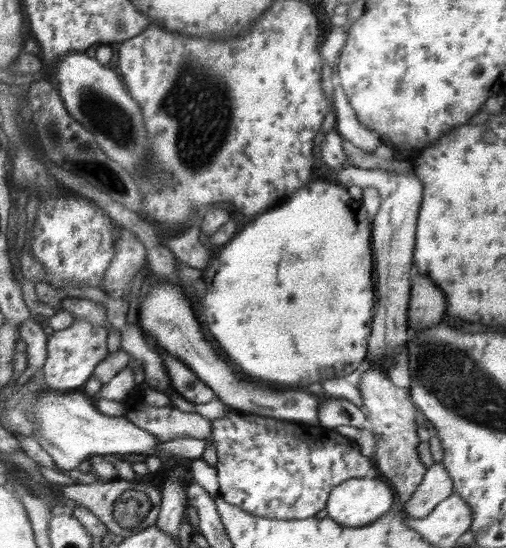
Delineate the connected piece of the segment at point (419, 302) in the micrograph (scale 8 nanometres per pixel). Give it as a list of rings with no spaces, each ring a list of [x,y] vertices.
[[[417,275],[411,284],[411,298],[407,313],[407,328],[426,330],[440,323],[446,311],[444,293],[424,275]]]

